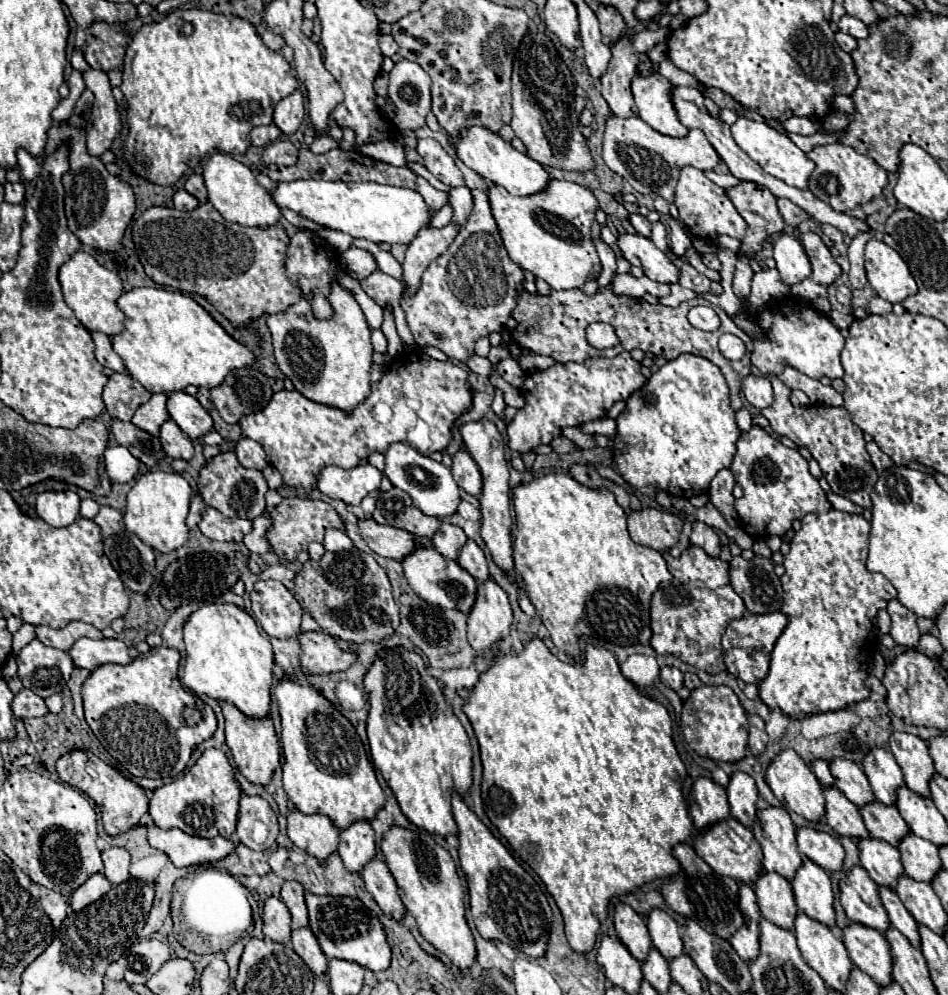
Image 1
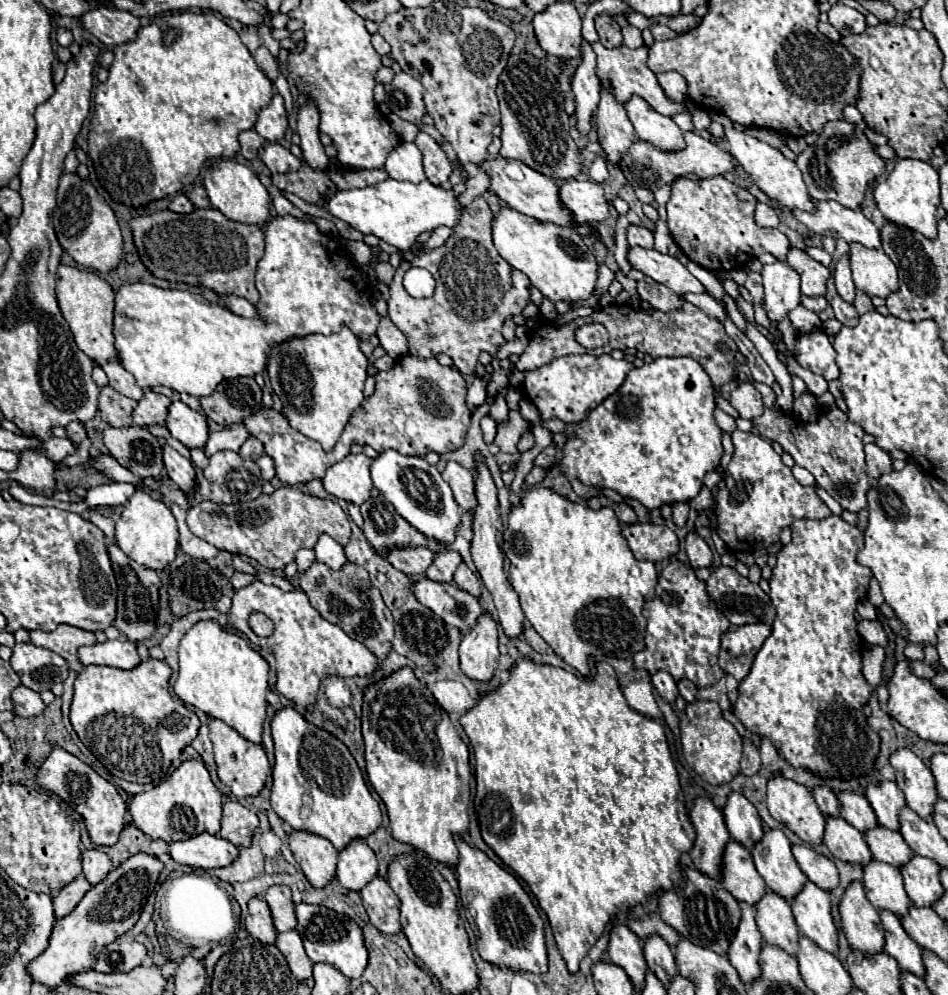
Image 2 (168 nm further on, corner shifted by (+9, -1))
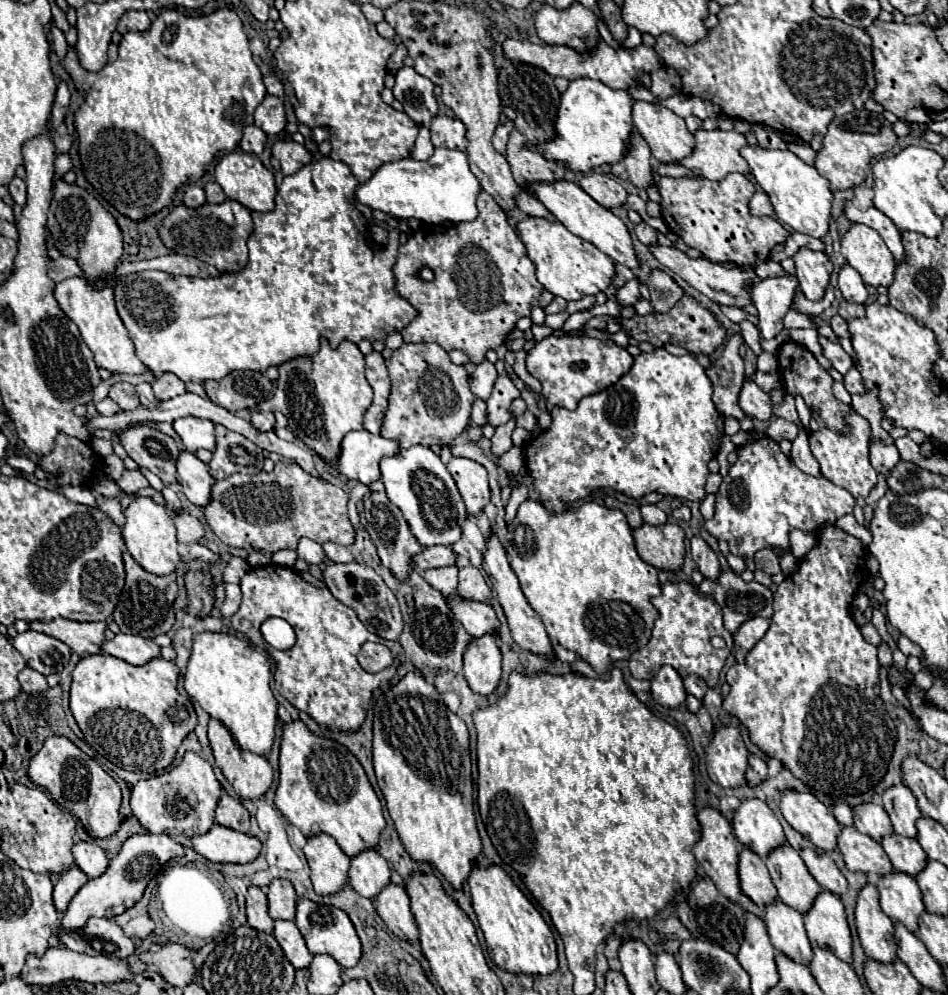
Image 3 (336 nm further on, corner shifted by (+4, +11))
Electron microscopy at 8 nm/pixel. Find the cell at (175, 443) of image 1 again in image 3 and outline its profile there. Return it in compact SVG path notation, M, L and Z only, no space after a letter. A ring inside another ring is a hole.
M181 450L177 458L177 480L183 488L183 494L193 504L205 506L209 502L211 486L215 480L209 474L209 466L189 450Z

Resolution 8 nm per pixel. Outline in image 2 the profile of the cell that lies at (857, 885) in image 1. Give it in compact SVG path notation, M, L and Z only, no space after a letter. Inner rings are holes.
M852 882L840 902L840 916L848 944L864 954L884 950L884 928L880 914L868 902L862 882Z

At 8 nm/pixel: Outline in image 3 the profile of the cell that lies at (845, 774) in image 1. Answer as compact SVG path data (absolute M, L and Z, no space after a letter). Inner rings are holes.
M863 802L853 808L853 824L859 832L871 836L873 840L881 840L885 834L893 832L891 820L883 806L875 806L873 802Z

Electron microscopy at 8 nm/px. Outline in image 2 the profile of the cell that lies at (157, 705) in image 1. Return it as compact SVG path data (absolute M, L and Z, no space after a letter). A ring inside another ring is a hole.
M146 660L134 670L120 670L110 666L86 666L78 674L74 682L70 722L82 744L104 764L106 770L110 770L112 776L138 784L148 784L148 782L158 784L162 780L162 774L166 774L162 748L170 748L172 760L176 760L178 752L174 752L174 748L180 748L182 752L184 746L196 738L200 720L190 708L186 708L182 702L176 702L170 696L168 690L170 676L172 676L172 668L168 668L168 664L162 660Z

